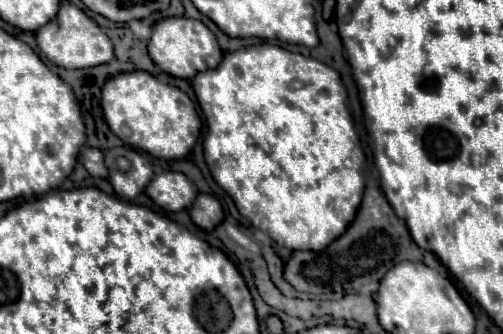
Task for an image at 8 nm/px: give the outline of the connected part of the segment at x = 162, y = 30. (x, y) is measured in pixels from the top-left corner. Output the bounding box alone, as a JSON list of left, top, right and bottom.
[148,17,224,79]

